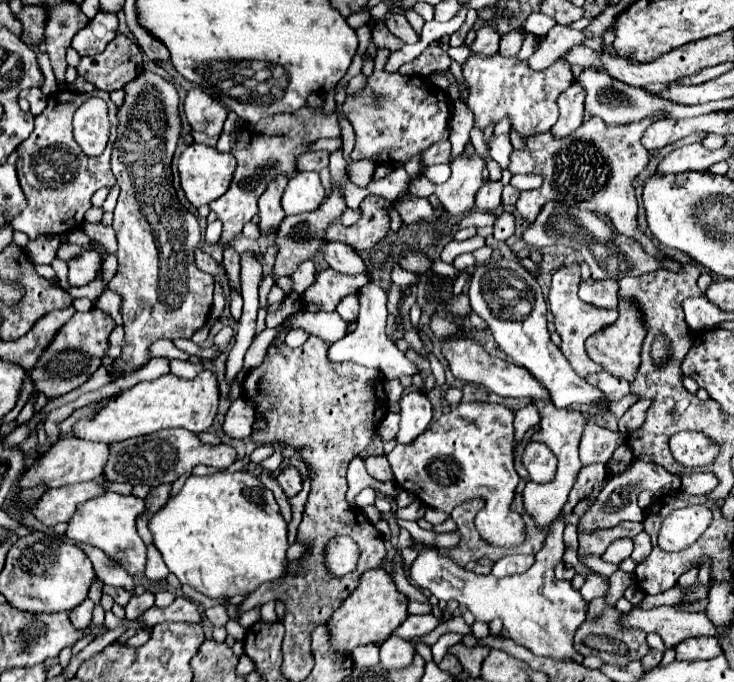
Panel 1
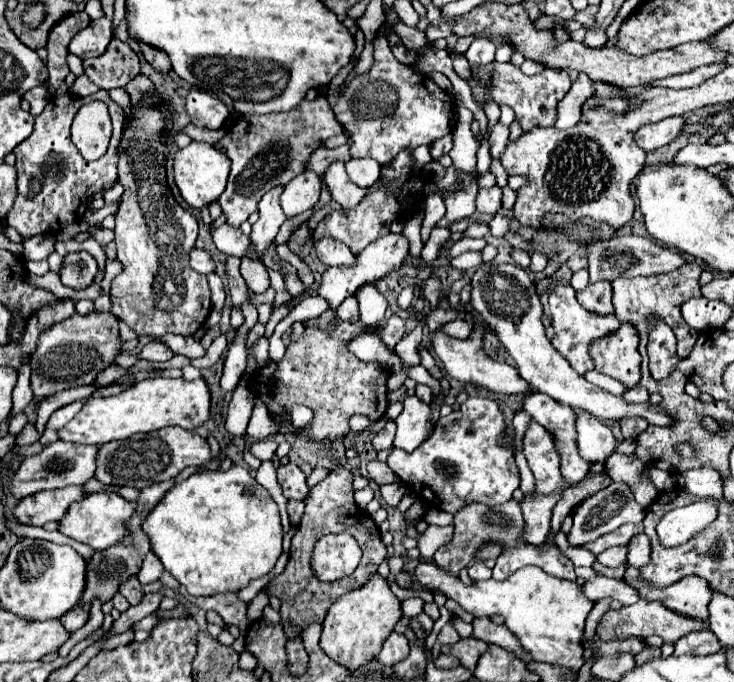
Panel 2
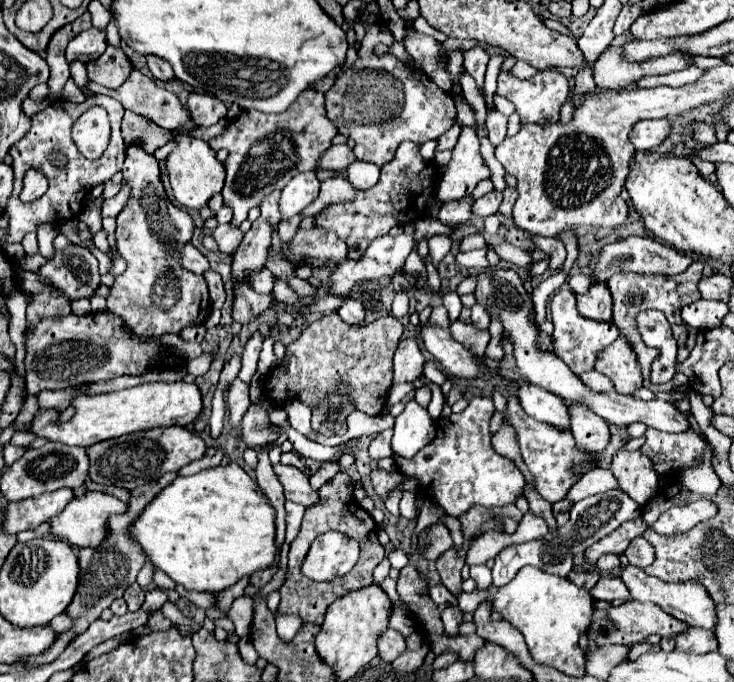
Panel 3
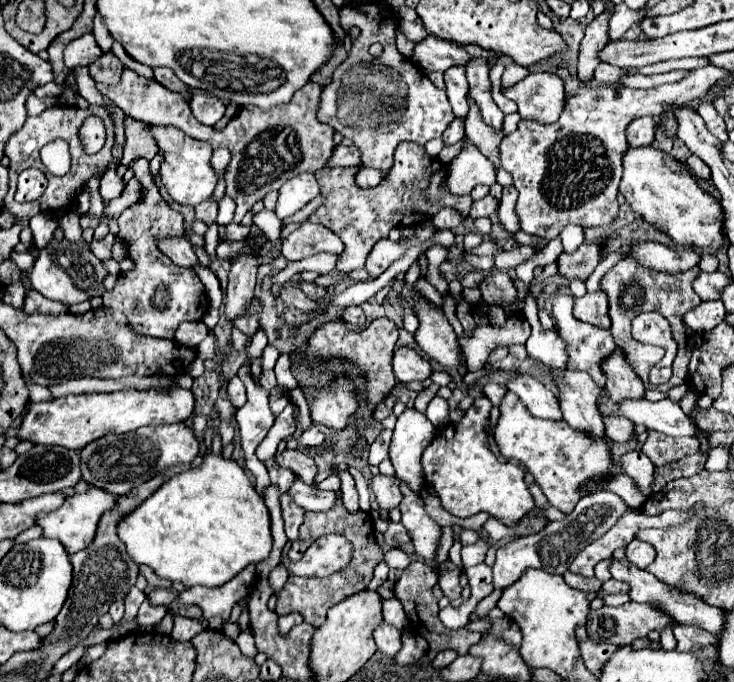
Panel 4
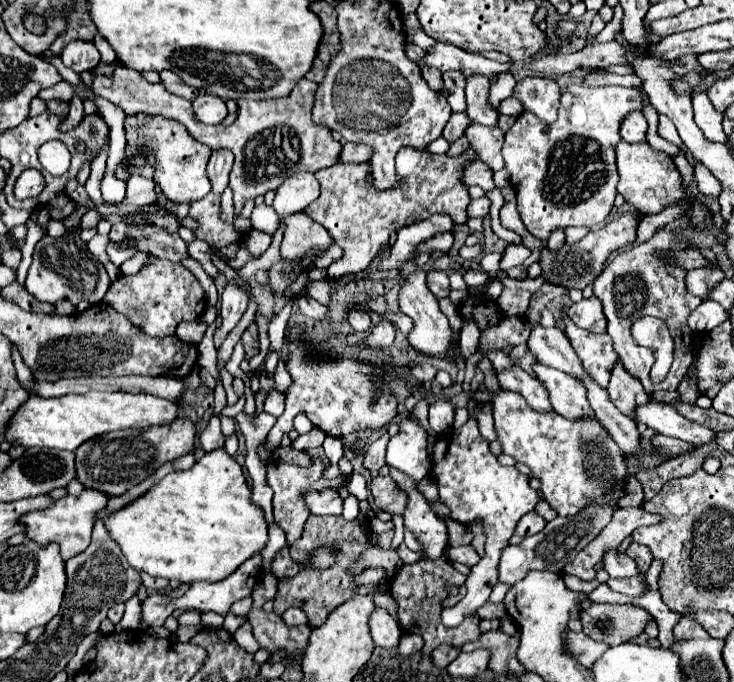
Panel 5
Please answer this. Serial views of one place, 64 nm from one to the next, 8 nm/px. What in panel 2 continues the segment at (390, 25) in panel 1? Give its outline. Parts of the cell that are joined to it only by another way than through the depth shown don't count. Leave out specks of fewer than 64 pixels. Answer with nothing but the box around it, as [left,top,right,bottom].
[392,20,428,50]

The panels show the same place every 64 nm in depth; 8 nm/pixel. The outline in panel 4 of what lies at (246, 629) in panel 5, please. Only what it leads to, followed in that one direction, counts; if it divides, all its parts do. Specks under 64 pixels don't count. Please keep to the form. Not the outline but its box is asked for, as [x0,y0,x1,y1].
[236,630,258,658]

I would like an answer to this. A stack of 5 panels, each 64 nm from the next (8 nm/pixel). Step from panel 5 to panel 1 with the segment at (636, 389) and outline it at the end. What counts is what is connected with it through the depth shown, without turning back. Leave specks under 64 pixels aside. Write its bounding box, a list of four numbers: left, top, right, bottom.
[586,304,646,382]

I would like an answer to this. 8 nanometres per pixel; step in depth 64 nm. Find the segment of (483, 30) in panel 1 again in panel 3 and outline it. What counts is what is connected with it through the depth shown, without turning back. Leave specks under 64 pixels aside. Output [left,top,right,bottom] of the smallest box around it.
[464,46,490,88]

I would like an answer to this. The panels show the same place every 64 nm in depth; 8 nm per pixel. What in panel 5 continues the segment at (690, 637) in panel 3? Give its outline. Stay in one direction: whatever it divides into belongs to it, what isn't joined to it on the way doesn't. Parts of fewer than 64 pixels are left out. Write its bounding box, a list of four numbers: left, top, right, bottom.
[674,618,710,640]

